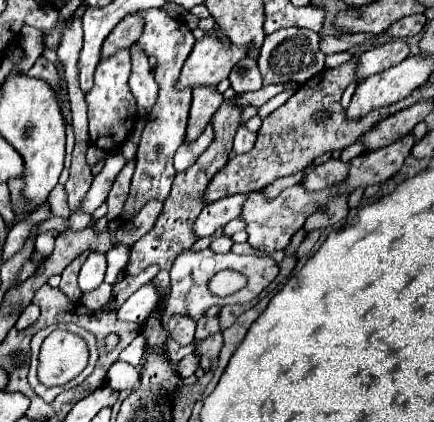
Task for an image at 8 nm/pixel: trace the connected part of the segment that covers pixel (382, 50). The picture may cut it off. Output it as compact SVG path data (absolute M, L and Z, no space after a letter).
M391 40L387 44L375 46L363 52L355 66L355 82L367 80L371 74L381 74L383 70L403 62L409 56L409 46L403 40Z

